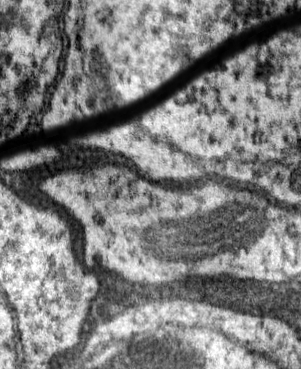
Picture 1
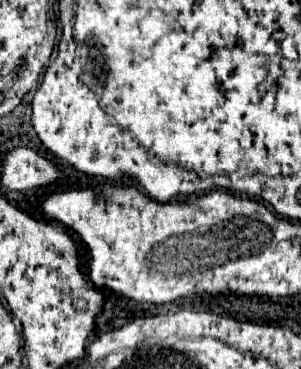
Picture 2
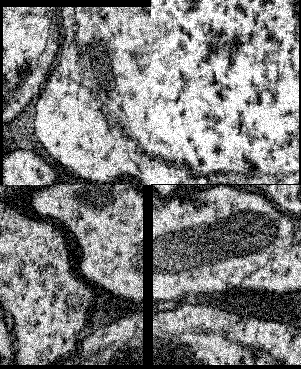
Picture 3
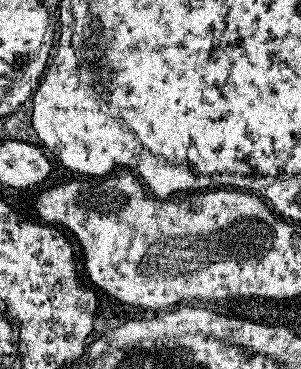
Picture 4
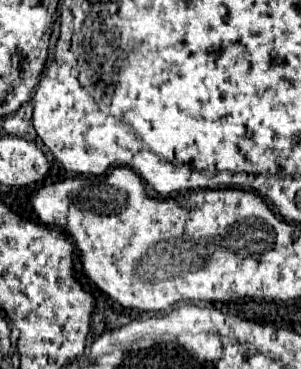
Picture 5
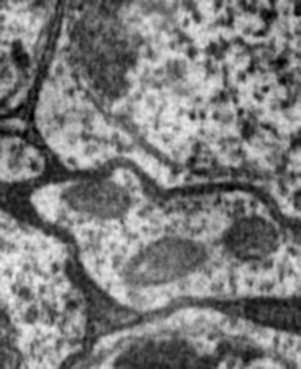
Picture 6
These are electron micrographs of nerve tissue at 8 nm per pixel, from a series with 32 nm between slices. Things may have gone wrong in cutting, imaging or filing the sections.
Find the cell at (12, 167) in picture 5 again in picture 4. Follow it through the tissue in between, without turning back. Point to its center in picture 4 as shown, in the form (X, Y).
(16, 164)

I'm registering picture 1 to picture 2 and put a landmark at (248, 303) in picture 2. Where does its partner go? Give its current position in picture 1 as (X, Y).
(243, 291)

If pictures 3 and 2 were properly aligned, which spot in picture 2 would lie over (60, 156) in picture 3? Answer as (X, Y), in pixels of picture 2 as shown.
(58, 150)

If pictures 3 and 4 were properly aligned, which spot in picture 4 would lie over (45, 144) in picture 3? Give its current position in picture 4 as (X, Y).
(43, 138)

